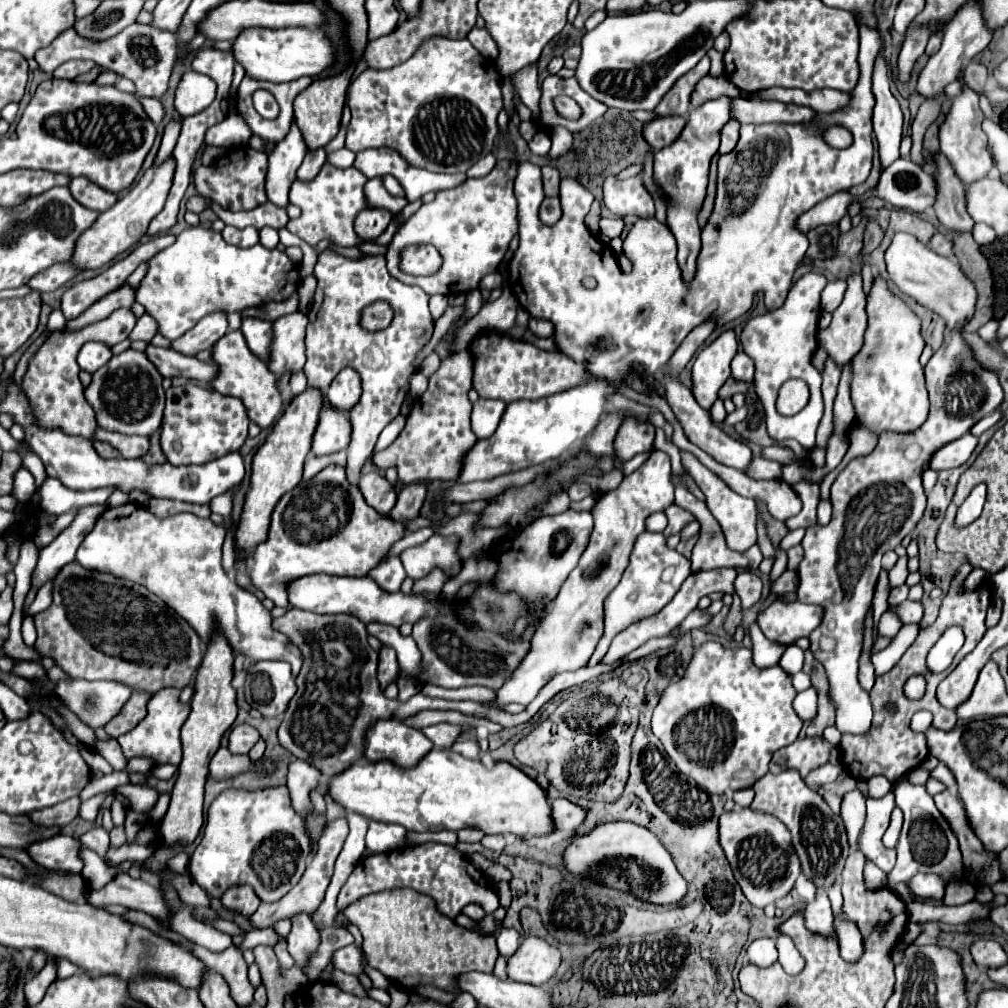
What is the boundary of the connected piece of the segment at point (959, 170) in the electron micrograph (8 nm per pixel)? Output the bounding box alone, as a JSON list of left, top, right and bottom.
[939,89,993,185]

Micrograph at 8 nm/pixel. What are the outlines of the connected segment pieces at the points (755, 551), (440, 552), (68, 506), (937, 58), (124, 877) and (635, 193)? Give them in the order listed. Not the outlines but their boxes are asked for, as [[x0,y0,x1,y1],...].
[[691,517,763,571],[401,535,461,579],[41,477,113,517],[917,3,991,99],[83,873,169,925],[603,177,655,219]]

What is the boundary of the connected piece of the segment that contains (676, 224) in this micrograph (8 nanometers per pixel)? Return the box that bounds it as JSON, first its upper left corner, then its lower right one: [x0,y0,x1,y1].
[653,97,731,283]

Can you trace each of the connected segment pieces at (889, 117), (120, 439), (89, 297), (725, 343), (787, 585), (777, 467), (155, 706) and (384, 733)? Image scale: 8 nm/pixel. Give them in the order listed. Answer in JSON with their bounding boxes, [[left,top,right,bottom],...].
[[873,53,903,171],[95,429,149,459],[61,233,175,321],[691,331,737,409],[771,571,797,595],[749,457,783,479],[117,687,189,765],[365,719,433,769]]

